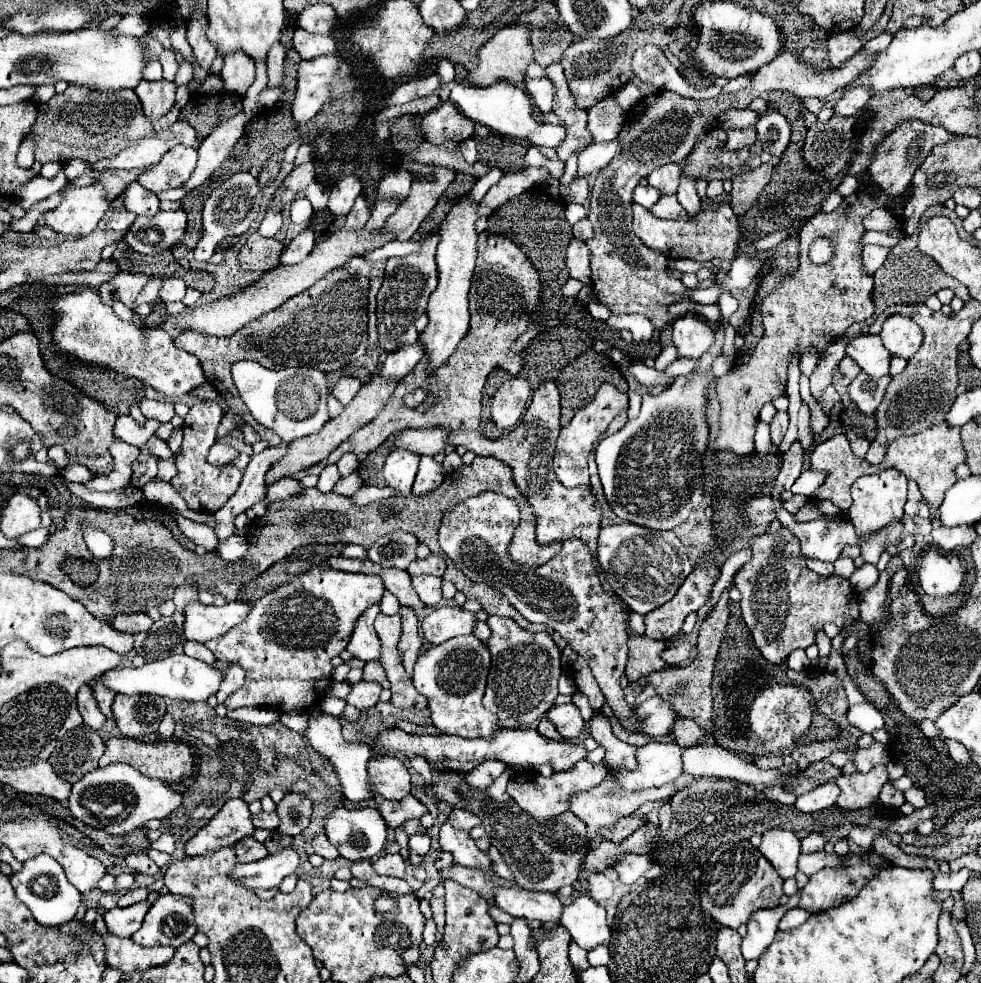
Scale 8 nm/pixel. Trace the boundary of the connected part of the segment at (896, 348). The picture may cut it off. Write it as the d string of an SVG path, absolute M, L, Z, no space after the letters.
M903 315L889 317L883 323L883 331L879 333L879 337L883 339L883 343L891 355L897 355L903 359L911 359L923 343L921 327L917 323L913 323L911 319L905 319Z

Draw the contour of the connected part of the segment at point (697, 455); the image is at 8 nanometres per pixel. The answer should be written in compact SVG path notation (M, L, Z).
M689 373L677 377L675 383L661 391L659 395L645 395L641 403L641 413L637 419L629 421L621 431L605 437L595 451L599 477L603 483L605 499L623 521L631 521L649 529L673 529L687 521L689 513L701 505L701 459L707 449L707 423L705 423L705 401L711 379L705 373Z

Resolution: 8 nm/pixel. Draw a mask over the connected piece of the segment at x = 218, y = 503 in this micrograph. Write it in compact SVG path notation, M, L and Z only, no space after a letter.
M207 399L207 401L197 401L187 417L185 417L185 423L183 423L183 443L181 443L181 449L177 453L177 477L171 479L171 485L175 487L175 491L185 499L187 507L193 509L193 511L199 511L199 513L215 513L219 511L227 499L237 491L241 479L243 479L243 471L237 469L233 463L229 465L211 465L207 463L207 453L209 453L209 447L215 443L215 431L217 431L217 425L223 417L223 409L219 407L219 403L215 399Z

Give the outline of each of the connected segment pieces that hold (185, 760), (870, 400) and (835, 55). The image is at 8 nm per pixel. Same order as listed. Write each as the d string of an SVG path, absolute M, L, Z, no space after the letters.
M111 737L105 741L105 753L99 759L101 767L105 767L109 763L131 763L135 769L143 771L143 775L151 775L151 777L157 777L167 783L179 783L183 777L193 777L197 771L193 749L187 743L173 741L173 739L141 743L141 741L133 741L133 739L125 739L125 737Z
M861 371L851 381L851 385L849 385L851 401L859 407L859 411L863 415L873 415L877 411L877 407L881 405L881 399L885 397L885 389L889 385L889 379L891 379L891 375L875 379L875 377Z
M881 15L881 19L875 23L875 27L871 27L871 31L867 31L863 37L856 37L852 32L830 35L826 47L831 67L837 67L845 59L849 59L857 49L861 49L869 39L881 35L885 31L885 25L887 25L887 21L883 21L883 15Z

